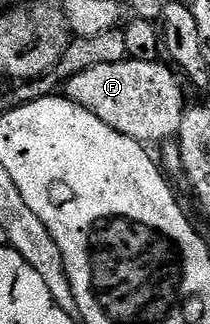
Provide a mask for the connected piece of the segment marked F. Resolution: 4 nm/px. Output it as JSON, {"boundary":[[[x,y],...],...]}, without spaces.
{"boundary":[[[128,59],[117,64],[89,67],[68,78],[64,82],[63,93],[119,134],[129,135],[135,141],[150,145],[155,141],[162,143],[172,140],[180,129],[187,102],[183,99],[176,72],[162,63],[158,60],[141,62]]]}

